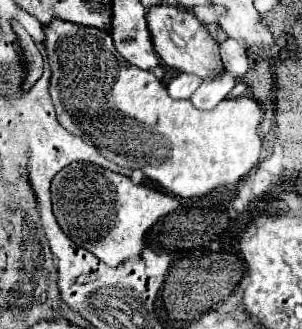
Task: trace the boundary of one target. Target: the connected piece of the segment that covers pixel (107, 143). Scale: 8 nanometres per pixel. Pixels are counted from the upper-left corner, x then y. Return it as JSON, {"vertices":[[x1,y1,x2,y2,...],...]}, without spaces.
{"vertices":[[58,18,52,20,44,32,52,68,50,96,56,106,58,122,62,126,70,124,80,128,86,136,90,136,94,146,108,150,108,160,130,170,142,170,152,182,180,198,204,196,206,192,222,186,232,188,258,164,262,152,258,128,262,124,264,112,254,98,244,96,238,100,222,100,214,110,198,110,190,100,172,98,166,86,158,82,150,70,132,68,132,64,128,64,116,52,110,34]]}

